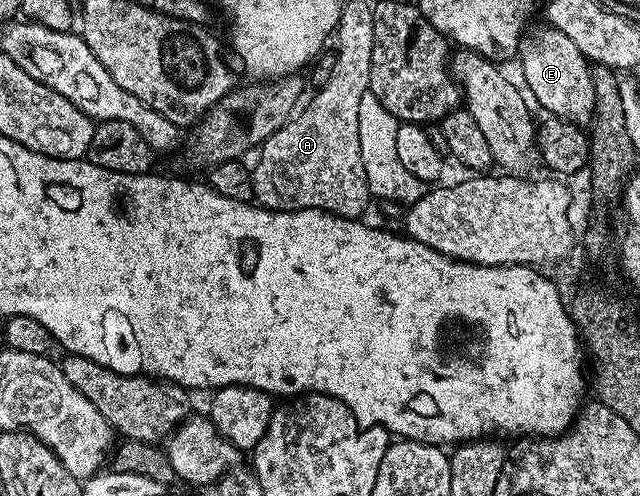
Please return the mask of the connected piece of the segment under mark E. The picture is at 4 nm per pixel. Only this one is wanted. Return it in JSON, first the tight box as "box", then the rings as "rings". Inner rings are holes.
{"box":[518,26,595,122],"rings":[[[550,26],[544,29],[529,38],[522,37],[518,43],[524,80],[522,83],[525,88],[527,83],[526,91],[533,100],[535,95],[534,103],[539,103],[544,108],[544,113],[579,122],[582,116],[590,117],[595,111],[595,78],[592,65],[563,31]]]}

